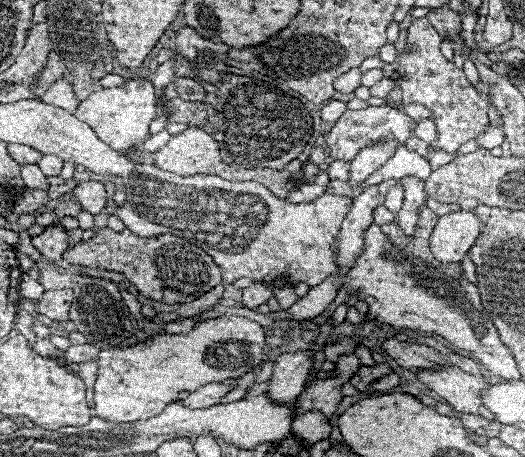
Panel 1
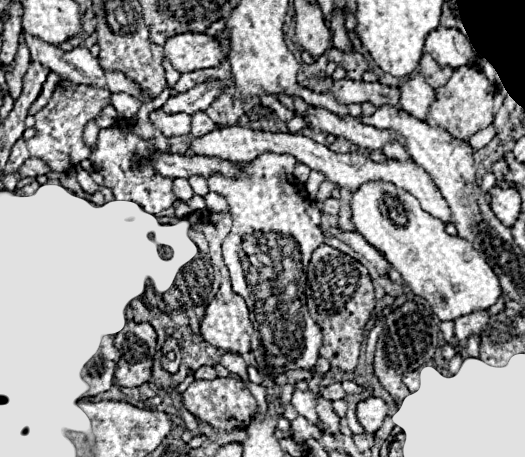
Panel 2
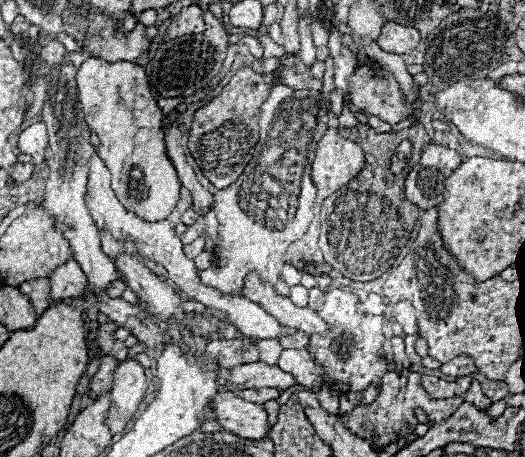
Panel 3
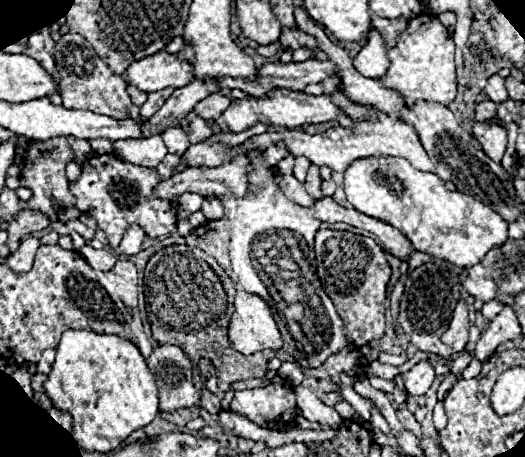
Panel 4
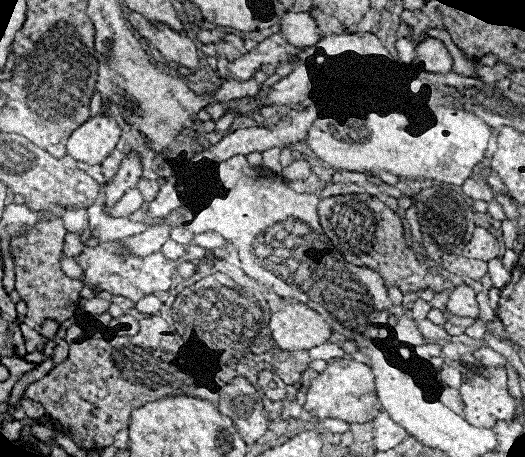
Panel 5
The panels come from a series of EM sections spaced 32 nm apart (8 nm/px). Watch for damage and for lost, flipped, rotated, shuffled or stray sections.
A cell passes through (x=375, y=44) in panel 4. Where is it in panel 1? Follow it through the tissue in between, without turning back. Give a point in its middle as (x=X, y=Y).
(x=312, y=428)

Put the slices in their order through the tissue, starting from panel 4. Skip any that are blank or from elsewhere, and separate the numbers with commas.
4, 3, 2, 5, 1

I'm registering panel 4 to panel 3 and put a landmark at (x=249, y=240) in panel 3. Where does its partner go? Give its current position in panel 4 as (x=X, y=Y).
(x=265, y=211)

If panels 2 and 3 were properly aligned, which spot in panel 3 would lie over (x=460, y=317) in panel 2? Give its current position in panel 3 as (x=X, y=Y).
(x=127, y=60)

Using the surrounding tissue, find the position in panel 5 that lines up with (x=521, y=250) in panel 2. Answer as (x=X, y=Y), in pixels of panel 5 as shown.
(x=474, y=79)

